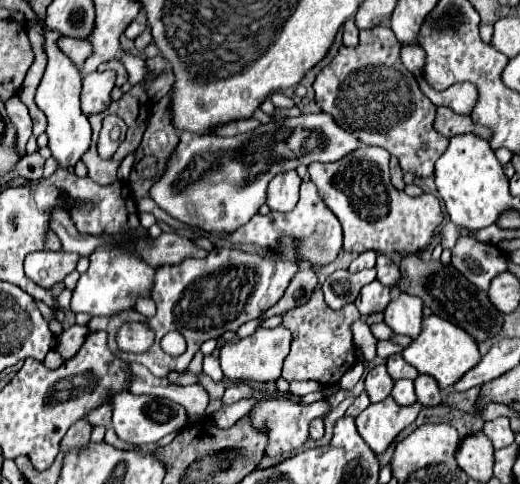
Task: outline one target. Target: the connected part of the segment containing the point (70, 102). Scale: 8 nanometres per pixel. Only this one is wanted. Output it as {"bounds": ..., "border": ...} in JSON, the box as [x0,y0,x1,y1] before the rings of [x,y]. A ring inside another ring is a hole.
{"bounds":[35,27,91,167],"border":[[[43,27],[43,51],[47,55],[47,67],[45,67],[41,85],[37,89],[35,103],[49,121],[47,135],[49,135],[49,149],[53,151],[53,157],[59,161],[59,167],[69,167],[69,165],[75,165],[81,159],[81,155],[89,149],[91,125],[89,125],[89,119],[83,115],[81,103],[79,103],[79,93],[81,93],[81,83],[83,83],[81,73],[71,63],[71,59],[67,59],[65,53],[59,49],[57,45],[59,39],[61,35],[57,31]]]}

